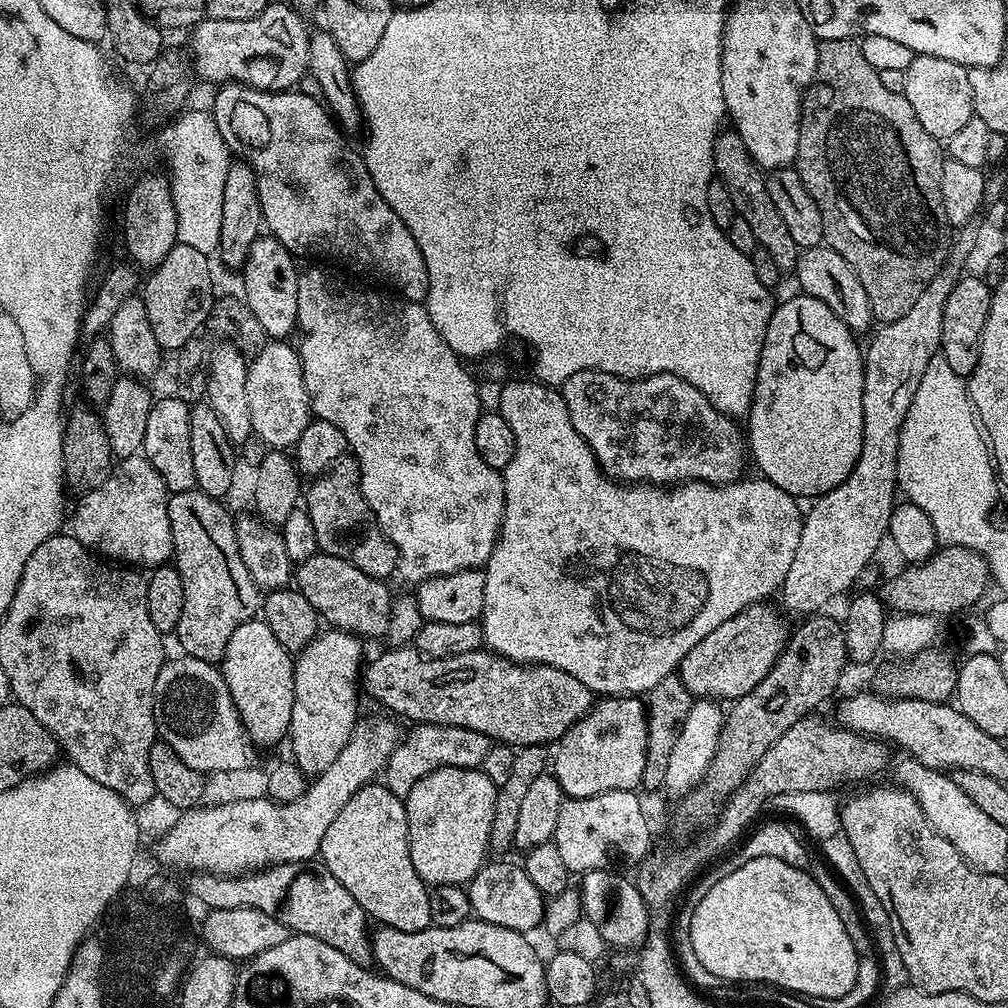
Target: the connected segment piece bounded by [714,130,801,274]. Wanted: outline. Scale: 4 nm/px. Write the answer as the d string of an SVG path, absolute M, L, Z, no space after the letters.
M735 130L721 131L714 141L715 175L730 190L736 214L746 218L746 223L752 229L757 245L770 253L770 258L778 262L781 273L788 274L796 267L796 259L801 249L797 248L790 230L786 230L786 222L782 222L782 214L774 207L774 202L768 197L766 190L766 172L754 162L750 150L746 150L746 142Z

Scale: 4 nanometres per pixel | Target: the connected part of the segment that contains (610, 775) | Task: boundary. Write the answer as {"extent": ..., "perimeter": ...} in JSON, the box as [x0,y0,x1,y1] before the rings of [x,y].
{"extent":[550,696,648,800],"perimeter":[[[606,696],[597,699],[592,709],[555,741],[556,756],[554,752],[554,759],[550,764],[551,775],[556,777],[565,797],[574,800],[590,798],[594,794],[606,794],[610,790],[630,792],[639,789],[644,778],[647,733],[648,710],[640,696]]]}

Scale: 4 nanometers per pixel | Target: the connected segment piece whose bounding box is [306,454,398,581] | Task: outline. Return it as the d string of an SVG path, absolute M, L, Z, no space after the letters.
M348 454L341 456L309 484L312 485L306 488L306 507L314 534L318 534L319 551L358 566L358 570L370 574L370 578L387 581L388 575L398 568L396 548L385 538L362 494L360 468L355 459Z

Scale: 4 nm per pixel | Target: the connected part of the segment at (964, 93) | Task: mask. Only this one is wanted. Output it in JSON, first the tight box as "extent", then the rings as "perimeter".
{"extent":[904,56,974,142],"perimeter":[[[918,56],[904,71],[904,97],[910,102],[922,130],[941,142],[946,142],[974,115],[968,69],[958,62],[937,56]]]}

